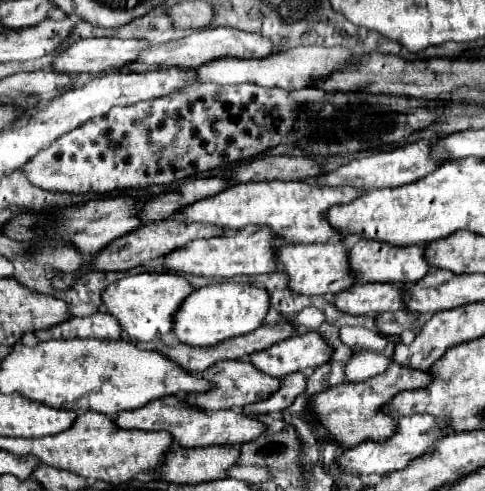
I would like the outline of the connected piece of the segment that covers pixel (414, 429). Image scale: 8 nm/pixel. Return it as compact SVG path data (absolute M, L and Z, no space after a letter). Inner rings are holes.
M413 414L413 416L403 416L397 422L397 432L383 444L375 444L375 442L365 442L359 444L357 448L345 450L339 458L341 468L349 470L349 472L357 472L357 474L387 474L387 472L395 472L395 470L403 470L405 466L409 466L409 462L413 458L417 458L417 454L425 454L425 450L429 450L429 446L433 446L433 442L437 442L437 438L445 438L445 434L453 434L453 428L445 432L445 426L441 426L441 422L437 422L435 418L429 418L429 414Z

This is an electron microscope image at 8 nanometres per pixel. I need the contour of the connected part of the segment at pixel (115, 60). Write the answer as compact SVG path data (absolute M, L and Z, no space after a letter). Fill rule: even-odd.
M85 38L85 40L75 40L59 54L59 60L53 62L53 68L57 72L63 72L63 74L81 74L81 72L101 74L101 72L107 72L107 70L131 64L143 48L147 48L147 44L137 42L137 40L119 40L119 38Z

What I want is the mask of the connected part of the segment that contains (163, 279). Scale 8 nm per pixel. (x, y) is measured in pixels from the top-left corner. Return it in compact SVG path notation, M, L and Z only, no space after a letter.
M143 272L137 276L125 276L113 284L107 286L107 290L103 292L103 302L107 304L107 312L113 314L123 330L137 342L151 342L151 340L159 340L161 336L165 336L167 332L173 330L173 318L183 302L183 298L187 298L195 288L187 282L187 278L183 274L177 272Z

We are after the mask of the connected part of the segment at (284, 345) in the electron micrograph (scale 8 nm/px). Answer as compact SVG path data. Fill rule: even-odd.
M317 332L299 334L271 346L269 350L251 354L249 360L261 372L275 378L285 378L293 372L307 374L329 360L329 344L325 344Z

